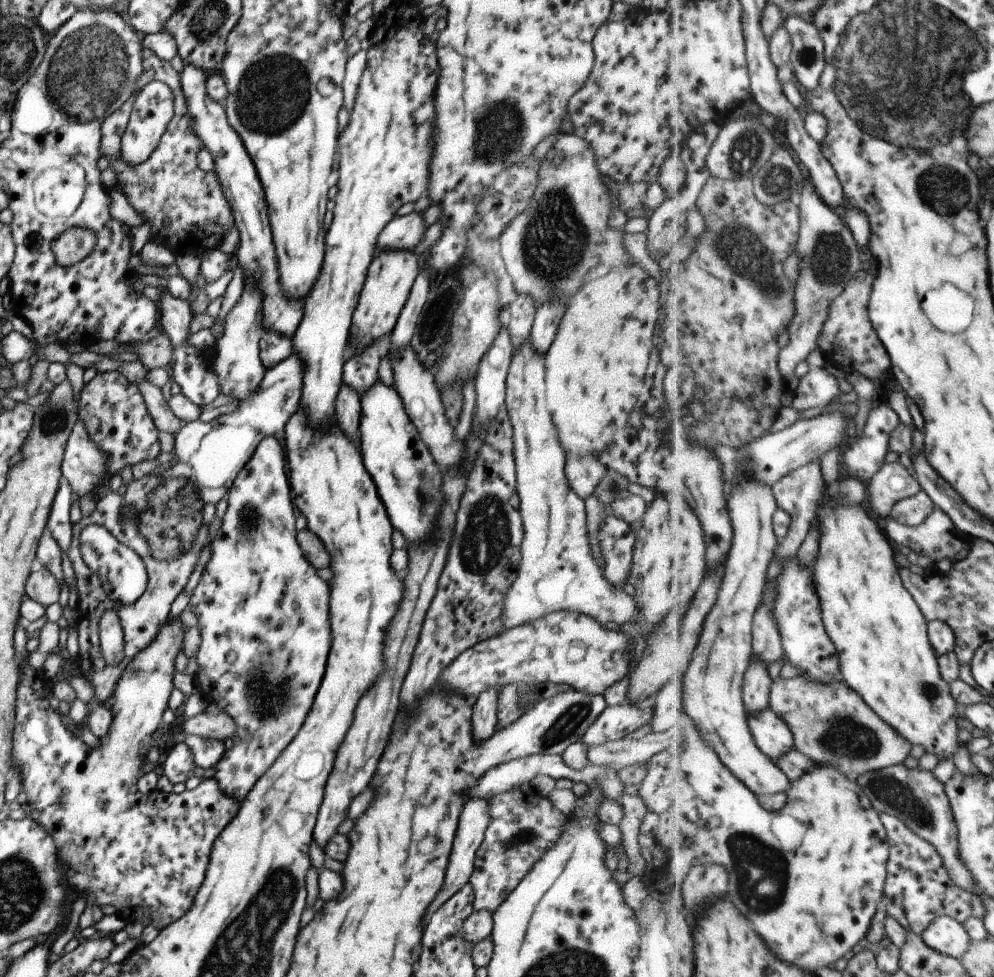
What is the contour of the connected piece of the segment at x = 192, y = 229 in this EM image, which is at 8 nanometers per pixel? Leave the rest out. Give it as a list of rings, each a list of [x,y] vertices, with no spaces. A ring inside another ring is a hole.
[[[142,46],[141,48],[142,58],[142,71],[138,78],[135,79],[135,86],[142,86],[145,83],[152,80],[163,82],[169,87],[173,97],[173,114],[165,127],[165,132],[161,135],[155,150],[149,154],[147,160],[141,164],[135,166],[129,166],[125,164],[120,158],[120,138],[123,131],[126,128],[129,119],[129,113],[131,111],[133,102],[137,90],[133,91],[131,95],[121,104],[121,106],[115,111],[105,117],[105,120],[101,122],[100,126],[100,143],[99,143],[99,154],[107,158],[108,166],[115,173],[117,187],[126,198],[126,203],[131,206],[135,211],[135,214],[150,224],[150,231],[148,234],[148,240],[157,241],[167,247],[174,256],[183,256],[183,254],[193,254],[198,258],[201,258],[203,254],[207,254],[213,249],[217,249],[223,234],[233,226],[232,214],[226,201],[226,198],[219,196],[219,190],[222,188],[220,184],[213,180],[205,180],[207,176],[205,171],[202,171],[196,163],[196,156],[199,149],[202,148],[201,141],[194,135],[192,130],[191,120],[189,112],[186,109],[185,99],[179,84],[179,73],[175,72],[175,69],[170,65],[170,61],[160,59],[152,50]],[[163,219],[169,220],[169,227],[164,230]]]

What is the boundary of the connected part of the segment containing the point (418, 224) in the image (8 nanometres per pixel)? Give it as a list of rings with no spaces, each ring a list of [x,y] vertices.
[[[412,211],[394,216],[381,229],[376,240],[376,252],[414,249],[424,237],[423,212]]]

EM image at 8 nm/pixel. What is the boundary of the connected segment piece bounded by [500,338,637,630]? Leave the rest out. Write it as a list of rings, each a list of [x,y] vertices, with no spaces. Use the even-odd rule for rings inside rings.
[[[529,338],[525,339],[519,346],[518,349],[514,350],[514,353],[510,356],[510,363],[506,372],[504,382],[504,407],[509,415],[510,425],[512,428],[512,453],[514,458],[514,470],[516,472],[516,494],[519,499],[518,513],[522,520],[522,531],[523,540],[520,544],[520,561],[516,568],[516,577],[512,582],[512,585],[508,588],[504,598],[504,609],[500,614],[500,619],[503,621],[504,630],[513,628],[514,626],[535,620],[536,618],[545,616],[550,612],[559,611],[573,611],[580,612],[581,614],[590,616],[593,620],[598,623],[605,624],[605,622],[613,622],[620,626],[625,622],[636,622],[636,604],[632,596],[627,595],[622,588],[613,586],[603,575],[601,570],[597,568],[591,552],[589,550],[589,544],[587,543],[587,530],[585,529],[585,509],[583,508],[583,501],[569,488],[565,475],[562,472],[564,466],[564,452],[561,450],[559,441],[556,438],[556,428],[552,423],[551,415],[548,413],[546,408],[545,398],[545,385],[544,385],[544,354],[537,352],[530,343]]]

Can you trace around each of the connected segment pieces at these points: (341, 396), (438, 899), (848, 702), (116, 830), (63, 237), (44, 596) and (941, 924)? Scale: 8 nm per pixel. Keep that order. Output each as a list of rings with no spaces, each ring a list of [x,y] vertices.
[[[341,382],[339,394],[335,395],[334,418],[341,432],[351,440],[358,440],[360,400],[355,389]]]
[[[471,797],[465,800],[465,804],[461,807],[461,814],[459,814],[459,824],[457,824],[457,834],[453,840],[453,848],[450,850],[448,863],[446,866],[445,876],[441,890],[435,895],[431,904],[426,908],[424,918],[427,920],[440,904],[448,899],[452,894],[455,894],[465,883],[468,882],[474,867],[474,858],[476,850],[479,848],[484,837],[484,830],[489,824],[488,800],[479,797]]]
[[[803,674],[786,680],[778,678],[772,686],[770,707],[787,721],[794,734],[797,749],[815,762],[841,769],[849,778],[856,779],[858,776],[905,762],[911,754],[912,742],[887,724],[881,716],[877,716],[867,706],[867,702],[845,682],[843,684],[835,682],[827,686],[827,684],[815,683]]]
[[[167,619],[158,630],[158,633],[153,637],[153,640],[144,649],[141,649],[137,654],[124,666],[117,682],[114,684],[113,692],[106,704],[111,713],[111,724],[106,730],[106,733],[99,739],[99,744],[96,748],[90,748],[85,743],[80,741],[73,735],[65,725],[61,723],[59,718],[60,713],[49,707],[47,700],[50,694],[50,682],[43,678],[42,671],[33,669],[28,663],[28,654],[25,654],[25,660],[22,666],[20,675],[18,675],[18,683],[16,686],[16,697],[14,700],[14,725],[12,732],[12,767],[19,773],[19,782],[26,794],[25,809],[28,811],[27,816],[33,819],[40,827],[44,828],[46,833],[50,833],[53,837],[53,842],[57,850],[56,856],[64,867],[64,882],[68,889],[68,895],[64,900],[64,904],[69,907],[69,914],[71,904],[79,897],[85,896],[86,906],[95,904],[95,906],[113,906],[119,920],[123,920],[123,924],[128,922],[139,921],[144,927],[151,924],[157,930],[165,928],[168,924],[175,922],[181,918],[191,906],[195,893],[201,883],[203,882],[207,863],[209,860],[210,850],[216,836],[230,823],[230,820],[237,814],[240,803],[232,796],[227,796],[224,792],[219,790],[218,784],[214,778],[201,779],[201,782],[192,789],[184,789],[181,793],[175,794],[173,792],[166,793],[153,789],[148,794],[141,794],[135,783],[137,779],[142,776],[141,767],[147,762],[147,752],[151,748],[151,740],[153,740],[153,732],[157,730],[161,720],[163,710],[167,708],[167,697],[171,688],[173,688],[172,676],[174,673],[173,660],[179,654],[182,648],[183,634],[187,628],[177,619]]]
[[[71,226],[50,242],[50,249],[55,262],[68,267],[78,263],[91,253],[95,242],[96,236],[93,231]]]
[[[42,567],[27,575],[24,594],[43,608],[53,604],[53,602],[58,602],[59,591],[59,583],[47,569]]]
[[[945,915],[935,919],[921,936],[937,952],[961,960],[973,941],[968,934],[962,922]]]

